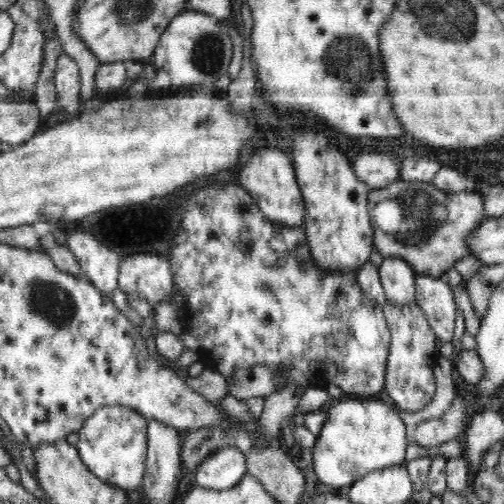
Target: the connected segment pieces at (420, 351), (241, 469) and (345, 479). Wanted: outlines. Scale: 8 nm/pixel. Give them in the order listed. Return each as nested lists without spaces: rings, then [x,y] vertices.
[[[412,299],[407,305],[392,305],[390,301],[383,306],[384,317],[391,332],[390,348],[385,368],[384,392],[394,401],[394,405],[408,412],[428,408],[436,394],[434,366],[439,349],[436,348],[436,334],[428,325],[424,311],[418,301]]]
[[[224,447],[209,454],[195,470],[193,482],[205,489],[223,491],[238,484],[247,473],[247,460],[238,447]]]
[[[349,397],[335,400],[333,405],[312,447],[313,468],[320,482],[330,486],[350,486],[372,471],[405,464],[410,434],[393,406],[375,398]]]

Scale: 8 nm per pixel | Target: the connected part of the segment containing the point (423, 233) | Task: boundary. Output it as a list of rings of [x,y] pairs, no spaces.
[[[398,178],[396,181],[388,184],[385,188],[380,190],[372,190],[368,194],[368,210],[370,211],[371,221],[372,221],[372,230],[374,231],[373,236],[373,249],[380,252],[382,257],[385,258],[402,258],[405,262],[408,262],[409,266],[412,266],[412,269],[418,275],[430,275],[436,278],[441,278],[444,276],[444,273],[450,268],[456,265],[456,262],[459,262],[462,258],[471,255],[471,249],[469,244],[466,243],[468,240],[468,234],[471,234],[475,228],[482,224],[488,215],[484,211],[483,196],[477,194],[476,192],[456,192],[456,194],[449,194],[448,192],[443,192],[439,190],[433,183],[428,182],[403,182],[402,178]]]

